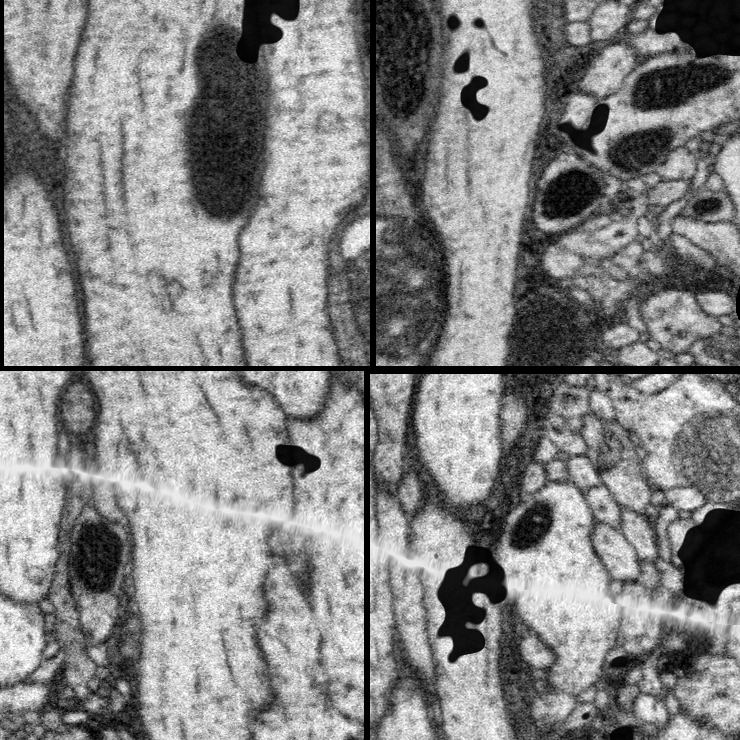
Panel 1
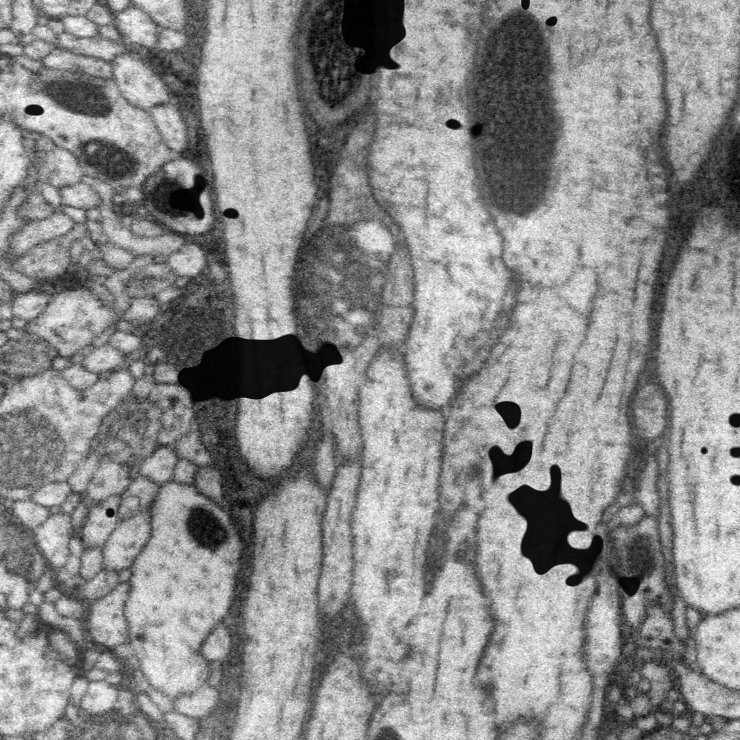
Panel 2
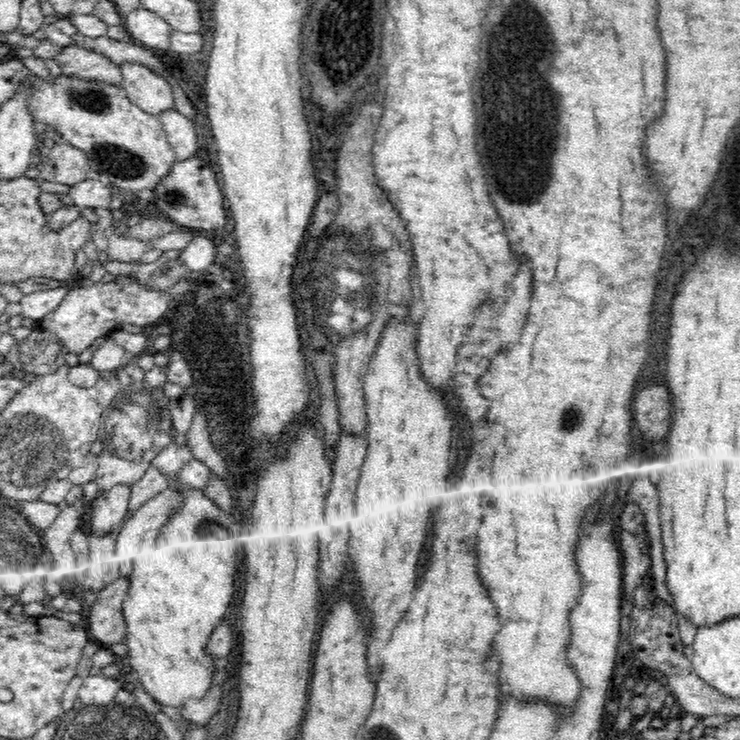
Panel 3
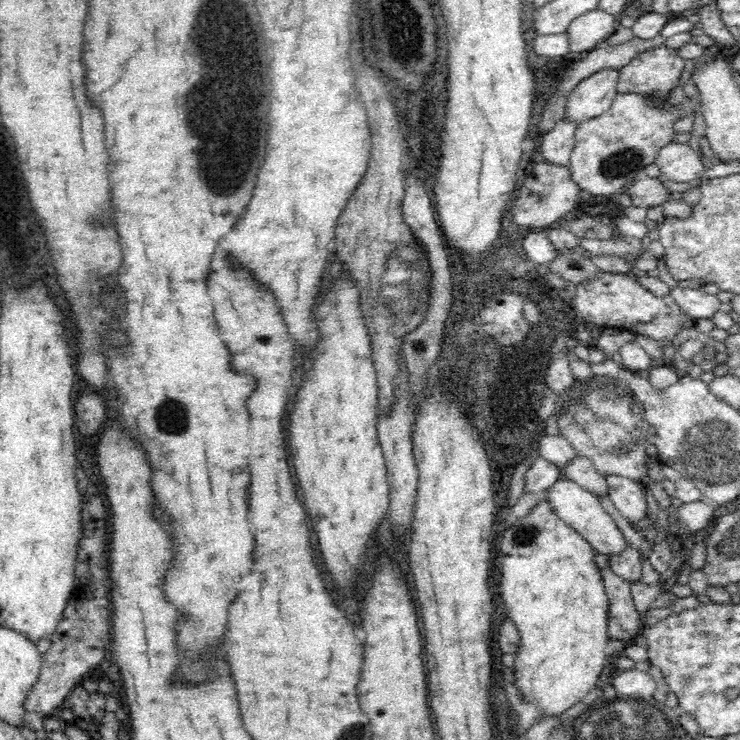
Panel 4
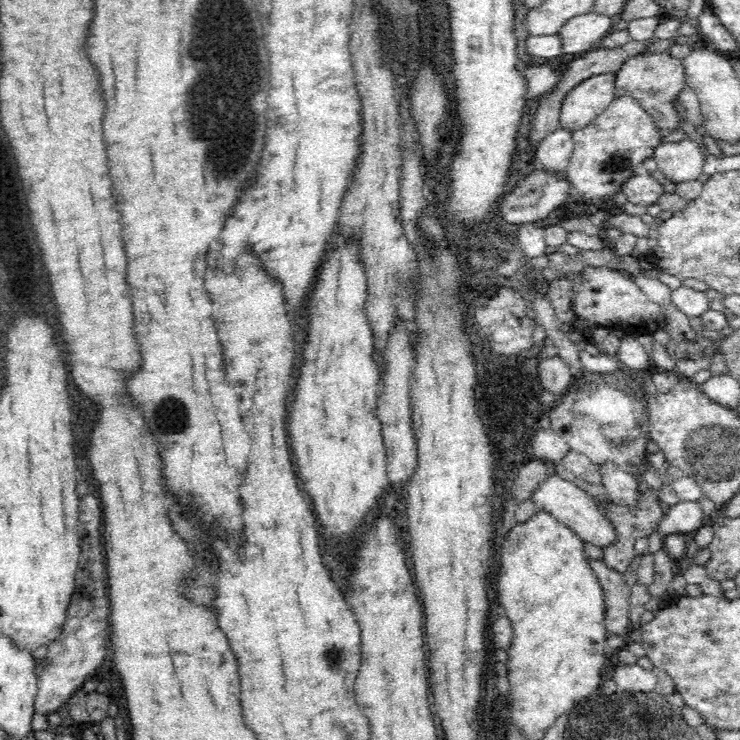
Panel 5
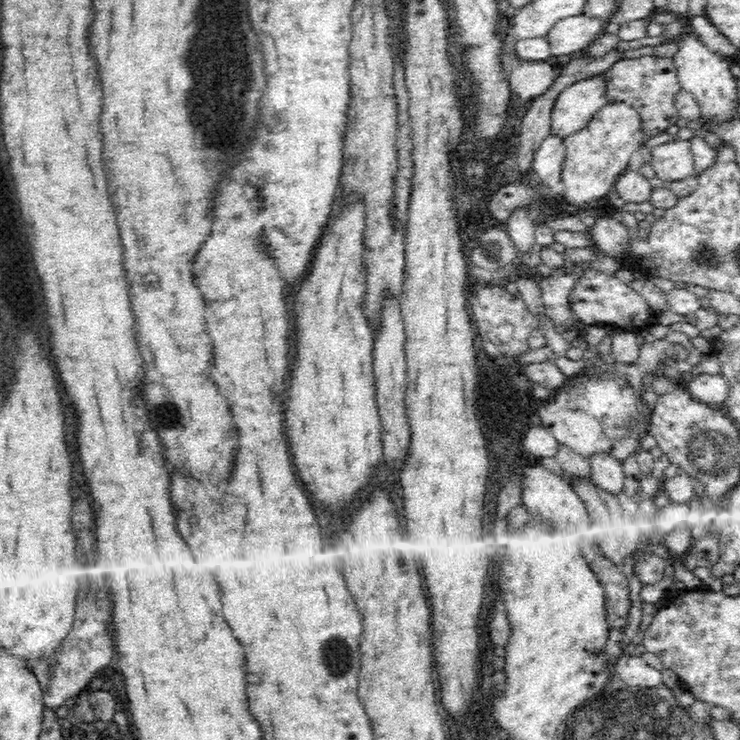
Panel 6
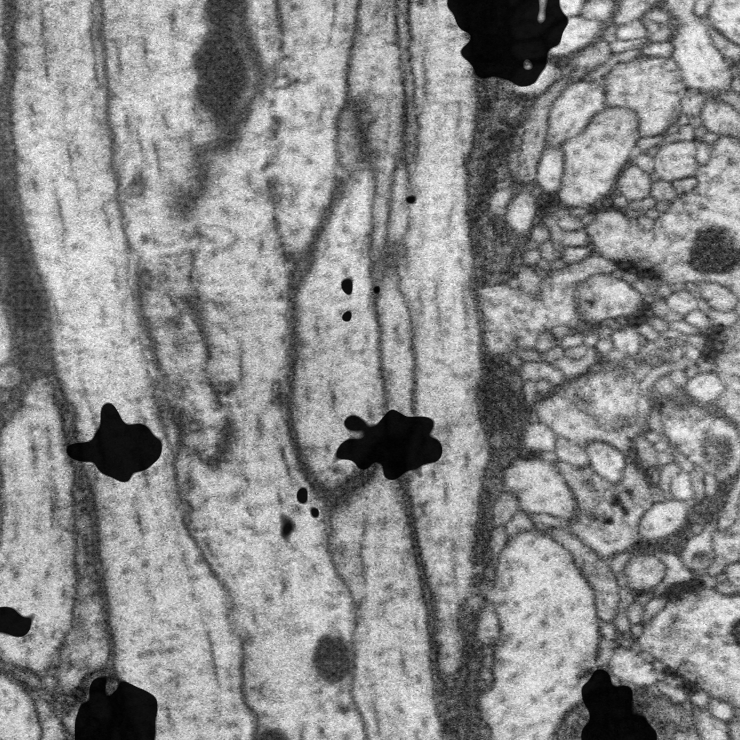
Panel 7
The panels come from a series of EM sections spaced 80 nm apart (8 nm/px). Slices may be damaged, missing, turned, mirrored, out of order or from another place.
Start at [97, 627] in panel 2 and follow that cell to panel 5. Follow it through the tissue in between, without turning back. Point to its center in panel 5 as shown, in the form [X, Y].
[617, 592]

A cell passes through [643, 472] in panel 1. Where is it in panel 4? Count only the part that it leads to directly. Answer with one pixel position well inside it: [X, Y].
[721, 450]

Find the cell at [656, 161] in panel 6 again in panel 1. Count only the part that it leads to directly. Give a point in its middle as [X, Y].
[681, 165]

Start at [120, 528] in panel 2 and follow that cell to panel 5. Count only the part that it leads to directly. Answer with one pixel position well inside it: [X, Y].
[569, 505]

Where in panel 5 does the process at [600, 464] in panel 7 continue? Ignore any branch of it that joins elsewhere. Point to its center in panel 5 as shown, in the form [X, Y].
[621, 487]

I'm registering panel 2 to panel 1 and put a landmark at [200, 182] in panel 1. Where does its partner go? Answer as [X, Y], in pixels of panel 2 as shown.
[539, 187]

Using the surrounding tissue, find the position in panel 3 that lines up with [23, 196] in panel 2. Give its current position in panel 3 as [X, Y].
[27, 195]

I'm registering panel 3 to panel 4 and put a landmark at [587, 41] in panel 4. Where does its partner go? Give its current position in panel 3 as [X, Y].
[156, 40]

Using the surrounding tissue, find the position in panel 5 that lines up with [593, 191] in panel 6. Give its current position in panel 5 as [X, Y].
[597, 190]

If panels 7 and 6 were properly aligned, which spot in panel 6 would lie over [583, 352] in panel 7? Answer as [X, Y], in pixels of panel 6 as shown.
[579, 353]

